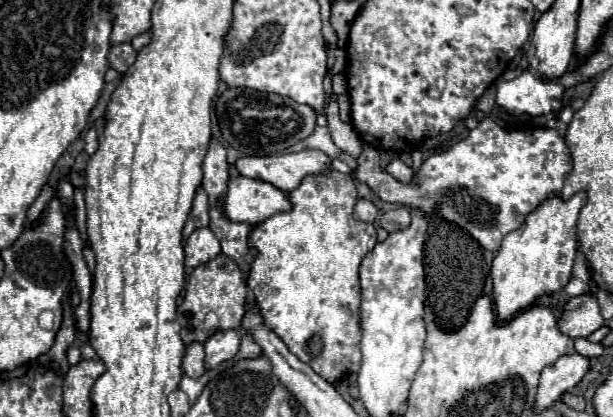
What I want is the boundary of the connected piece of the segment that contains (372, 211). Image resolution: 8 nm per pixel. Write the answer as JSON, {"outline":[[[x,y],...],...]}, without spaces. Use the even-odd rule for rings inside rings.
{"outline":[[[358,199],[356,207],[354,207],[354,217],[356,217],[358,221],[374,223],[376,215],[378,215],[378,209],[374,207],[374,203],[372,203],[372,201],[366,201],[366,199]]]}

